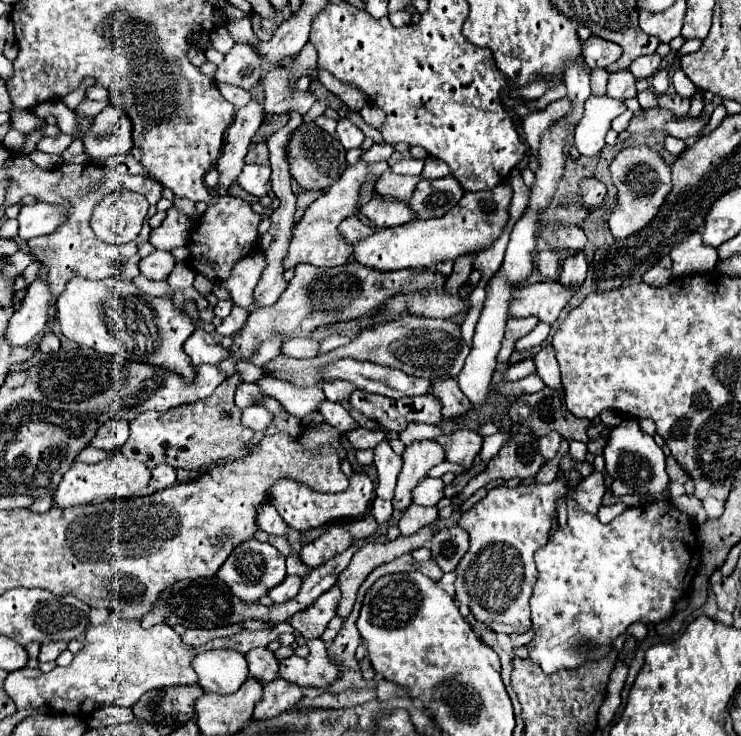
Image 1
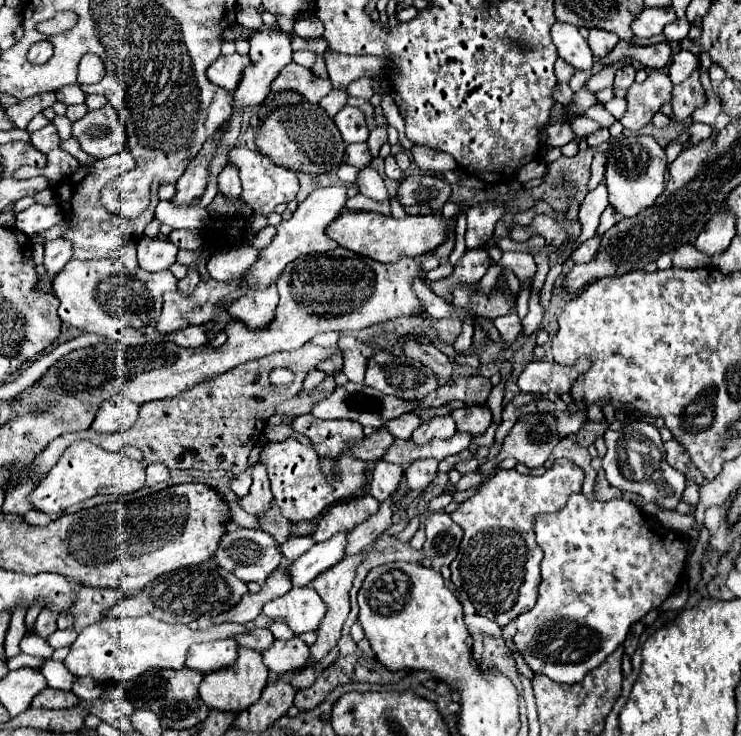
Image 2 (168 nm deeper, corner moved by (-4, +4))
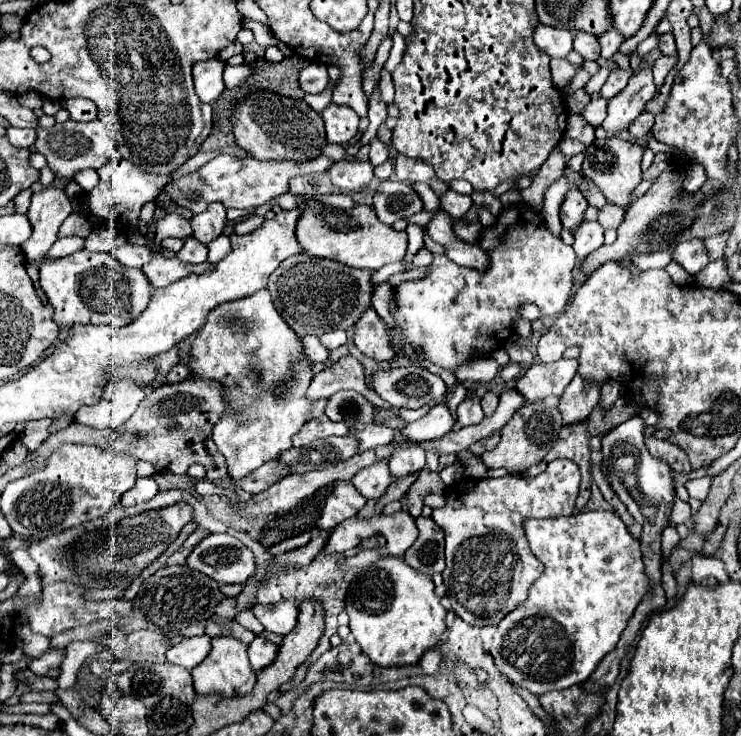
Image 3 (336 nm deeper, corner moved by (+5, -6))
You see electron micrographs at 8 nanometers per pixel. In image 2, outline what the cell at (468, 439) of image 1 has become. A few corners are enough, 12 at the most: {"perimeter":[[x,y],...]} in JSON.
{"perimeter":[[478,405],[454,409],[458,431],[484,435],[490,409]]}

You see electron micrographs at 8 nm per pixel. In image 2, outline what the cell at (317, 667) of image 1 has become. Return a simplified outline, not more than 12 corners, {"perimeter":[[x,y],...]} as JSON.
{"perimeter":[[298,637],[274,641],[262,659],[274,677],[308,667],[310,649]]}

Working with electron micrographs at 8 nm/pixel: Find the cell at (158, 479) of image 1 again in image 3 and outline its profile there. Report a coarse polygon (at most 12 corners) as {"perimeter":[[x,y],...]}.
{"perimeter":[[139,477],[135,487],[121,497],[129,507],[157,495],[153,477]]}

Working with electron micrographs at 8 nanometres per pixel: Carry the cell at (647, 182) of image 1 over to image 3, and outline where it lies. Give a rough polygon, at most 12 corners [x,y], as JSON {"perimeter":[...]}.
{"perimeter":[[617,135],[585,149],[583,175],[625,205],[641,183],[643,147]]}

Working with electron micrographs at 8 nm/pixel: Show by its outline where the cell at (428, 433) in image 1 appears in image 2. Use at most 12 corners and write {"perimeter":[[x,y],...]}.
{"perimeter":[[416,413],[388,421],[388,431],[398,439],[410,439],[424,421]]}

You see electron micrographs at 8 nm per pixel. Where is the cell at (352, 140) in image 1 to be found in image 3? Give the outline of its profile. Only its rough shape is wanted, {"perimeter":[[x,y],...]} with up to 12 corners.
{"perimeter":[[351,107],[323,109],[329,143],[345,145],[357,135],[359,117]]}

